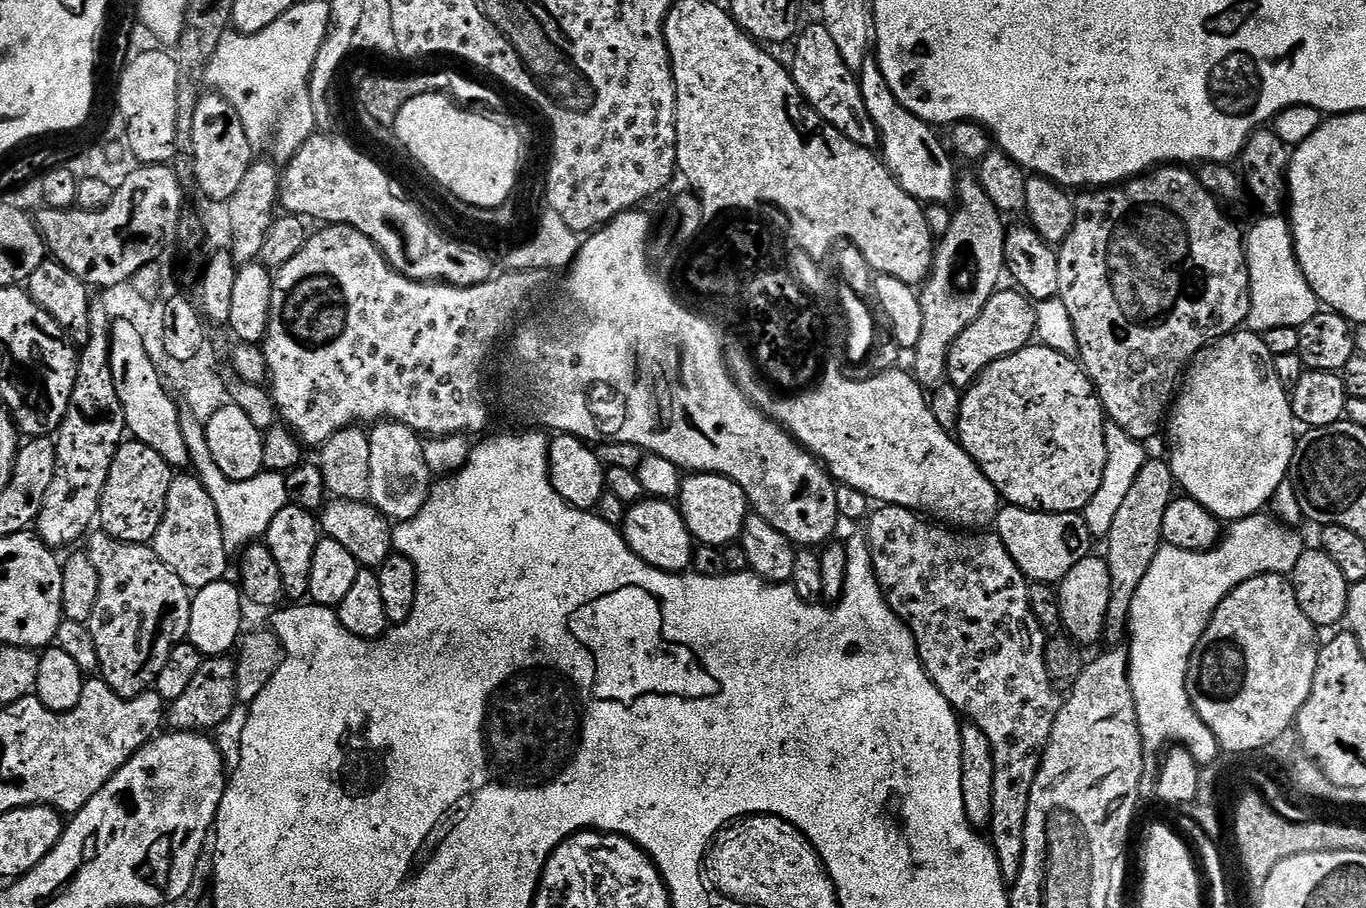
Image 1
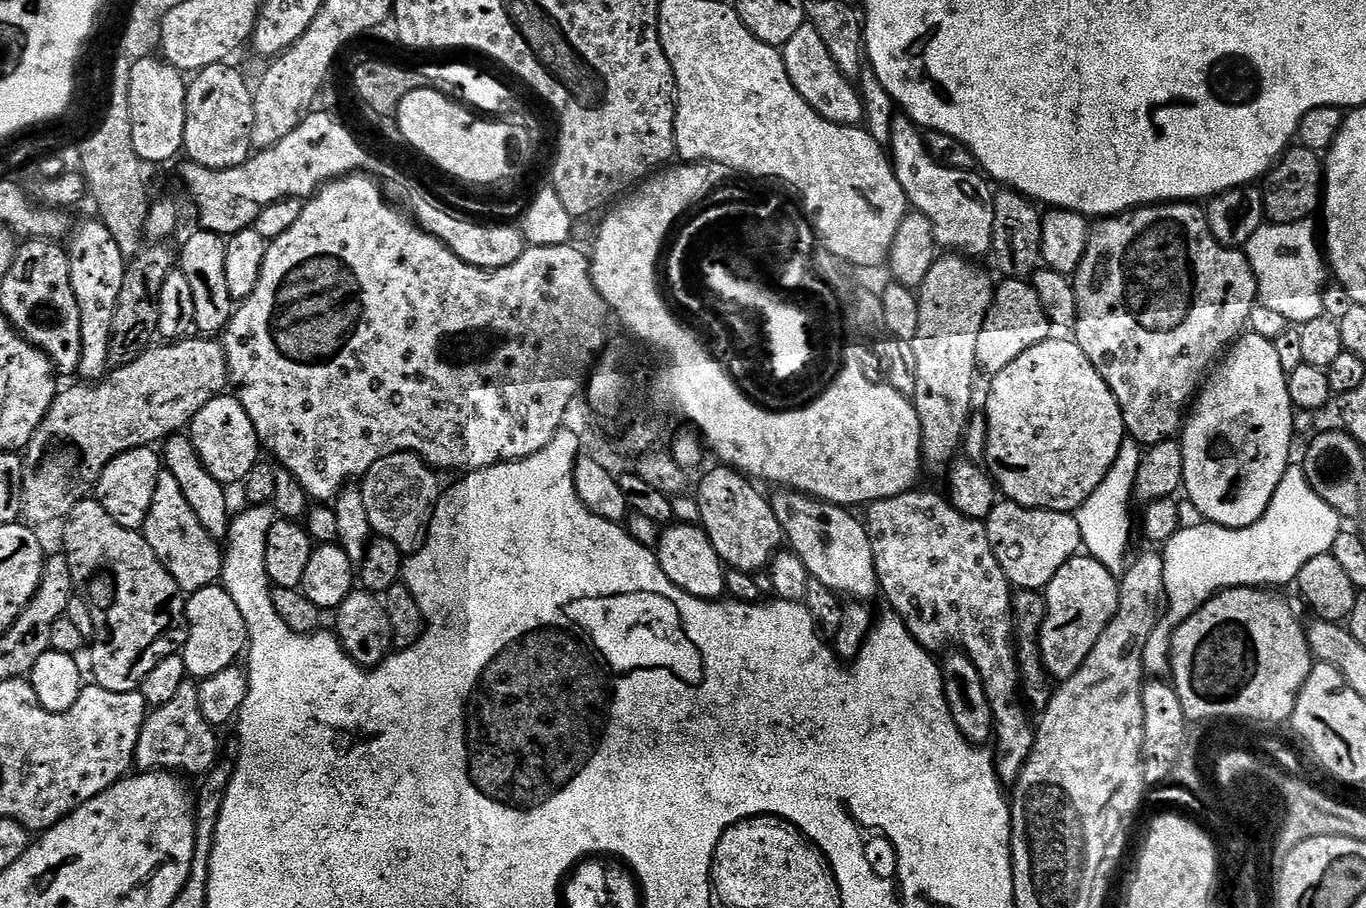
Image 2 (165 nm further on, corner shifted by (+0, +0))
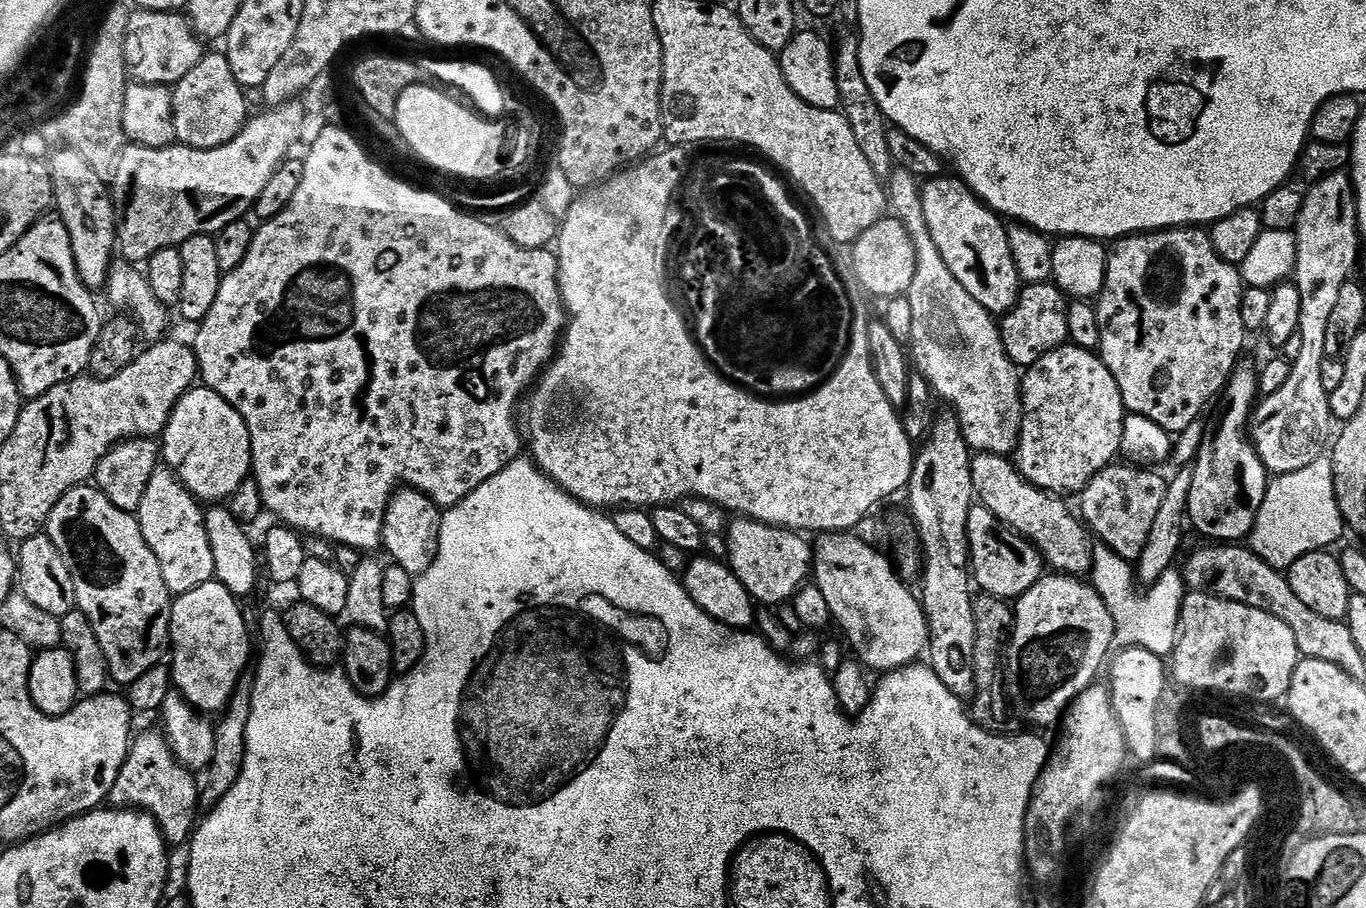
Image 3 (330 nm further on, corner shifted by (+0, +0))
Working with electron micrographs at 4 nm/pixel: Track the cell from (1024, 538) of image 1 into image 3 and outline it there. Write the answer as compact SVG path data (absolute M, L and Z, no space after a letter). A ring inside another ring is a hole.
M980 502L973 503L968 519L968 551L970 571L975 583L997 600L1015 601L1039 582L1046 572L1046 561L1040 549L1012 527L1002 526L994 513Z

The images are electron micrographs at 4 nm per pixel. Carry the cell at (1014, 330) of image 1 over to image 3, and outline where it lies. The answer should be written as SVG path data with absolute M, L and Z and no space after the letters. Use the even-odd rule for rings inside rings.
M1052 282L1030 284L1021 291L1018 302L1000 324L1000 336L1004 339L1006 352L1017 368L1032 368L1046 354L1069 343L1068 306L1066 293Z

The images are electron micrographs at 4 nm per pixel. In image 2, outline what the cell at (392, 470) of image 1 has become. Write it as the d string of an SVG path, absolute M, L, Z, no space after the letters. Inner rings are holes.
M395 452L374 462L360 482L373 533L390 539L404 554L423 547L433 510L442 495L437 476L437 471L414 452Z

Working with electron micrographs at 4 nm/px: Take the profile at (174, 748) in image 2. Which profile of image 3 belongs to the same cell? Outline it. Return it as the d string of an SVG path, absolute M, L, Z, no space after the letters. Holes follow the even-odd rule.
M163 731L144 732L141 736L139 733L128 750L126 762L118 774L118 782L114 782L110 800L121 810L139 810L155 816L166 840L173 845L187 845L198 827L198 817L201 815L200 788L195 779L197 777L192 769L180 763Z

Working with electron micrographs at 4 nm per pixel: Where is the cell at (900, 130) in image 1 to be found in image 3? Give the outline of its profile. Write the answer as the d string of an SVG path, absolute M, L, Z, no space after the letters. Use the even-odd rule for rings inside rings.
M955 174L925 179L920 193L932 237L946 266L950 266L950 274L988 312L1007 314L1018 302L1022 281L1011 253L1005 221Z

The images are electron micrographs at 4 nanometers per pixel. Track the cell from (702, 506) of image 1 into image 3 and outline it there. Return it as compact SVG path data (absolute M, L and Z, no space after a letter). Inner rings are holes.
M736 518L728 528L727 563L746 586L753 600L761 605L787 605L804 587L814 568L814 548L799 531L775 528L761 520Z

